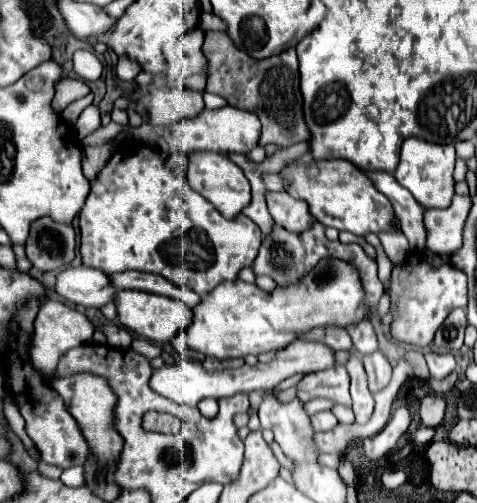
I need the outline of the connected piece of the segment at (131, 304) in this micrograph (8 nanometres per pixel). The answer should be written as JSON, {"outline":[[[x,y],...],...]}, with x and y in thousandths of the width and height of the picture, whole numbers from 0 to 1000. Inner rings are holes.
{"outline":[[[252,577],[243,581],[239,600],[243,600],[247,640],[277,664],[314,680],[356,680],[365,664],[373,664],[403,640],[403,616],[390,612],[377,596],[352,588],[294,581],[294,577]]]}

